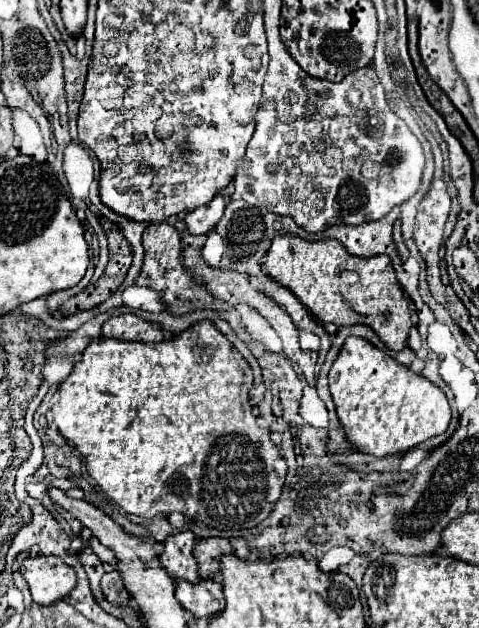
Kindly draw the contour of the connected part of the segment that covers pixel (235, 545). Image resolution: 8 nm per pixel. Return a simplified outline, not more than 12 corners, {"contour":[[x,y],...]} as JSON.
{"contour":[[199,539],[199,573],[213,579],[223,555],[249,559],[245,539]]}

